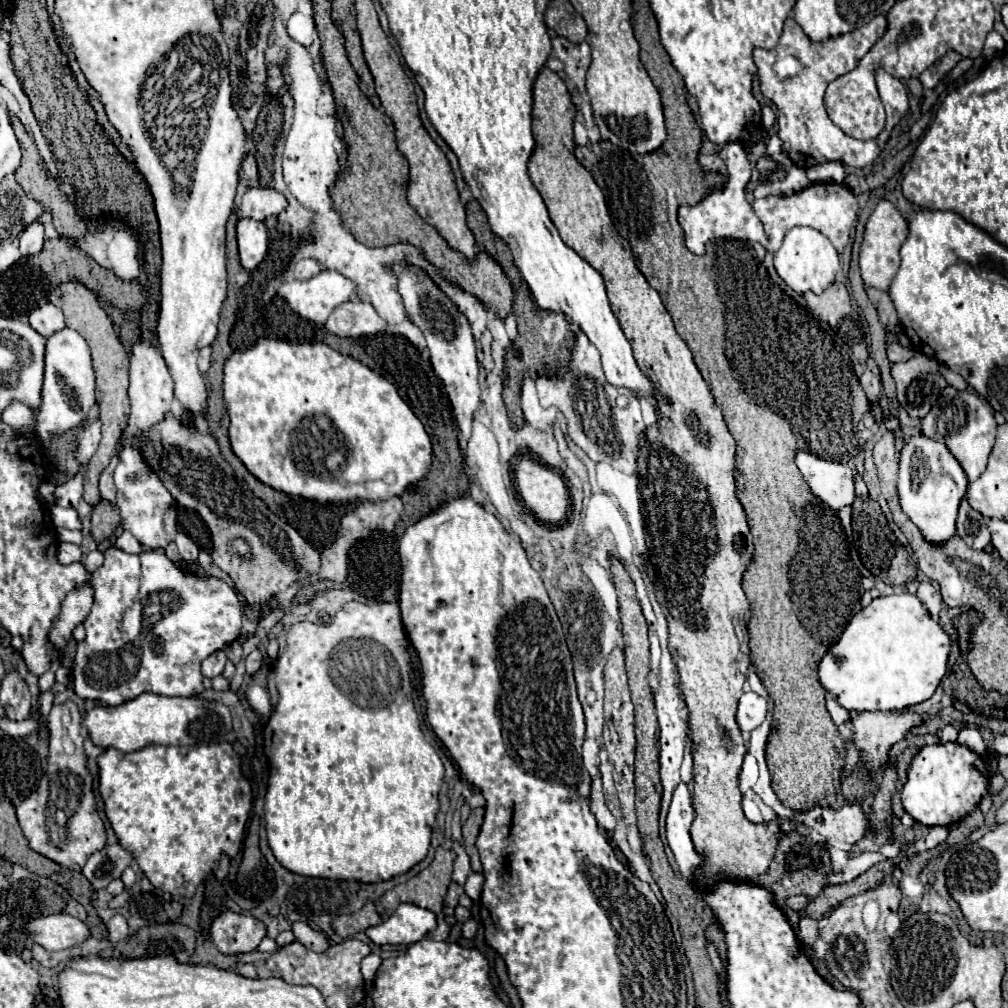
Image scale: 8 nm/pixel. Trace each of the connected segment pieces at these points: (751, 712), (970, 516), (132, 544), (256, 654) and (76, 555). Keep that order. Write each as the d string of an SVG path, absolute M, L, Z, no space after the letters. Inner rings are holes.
M746 690L742 694L742 698L738 700L738 710L736 710L736 724L740 726L742 734L748 734L752 732L752 728L756 728L756 724L762 724L766 716L766 708L768 708L766 700L754 694L752 690Z
M966 498L960 504L956 528L958 528L956 530L958 536L974 550L984 550L990 544L990 530L986 518L980 512L976 512Z
M124 530L118 536L118 540L116 540L114 546L120 548L120 550L124 550L124 552L128 552L128 554L140 554L142 552L142 545L128 530Z
M256 648L246 656L246 672L254 674L260 670L260 666L262 666L262 652Z
M60 544L58 546L58 562L60 564L74 564L74 562L80 562L82 558L82 552L76 544Z

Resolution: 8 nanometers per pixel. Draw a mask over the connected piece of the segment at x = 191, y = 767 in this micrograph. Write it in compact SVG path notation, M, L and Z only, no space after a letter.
M228 742L196 746L148 746L124 754L106 748L98 758L98 790L104 800L104 812L118 842L128 850L146 878L172 896L194 896L196 888L210 874L220 856L236 856L242 848L244 828L252 808L252 790L240 772L240 756Z

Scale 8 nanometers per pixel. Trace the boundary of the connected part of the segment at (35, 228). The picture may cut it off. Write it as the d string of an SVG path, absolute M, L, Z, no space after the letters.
M40 222L30 224L22 234L20 234L20 244L18 250L22 256L34 256L40 252L44 244L44 226Z

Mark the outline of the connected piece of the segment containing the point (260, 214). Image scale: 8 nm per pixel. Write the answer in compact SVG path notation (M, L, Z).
M250 188L242 194L242 218L266 220L268 216L276 216L288 208L288 200L284 194L274 188Z

